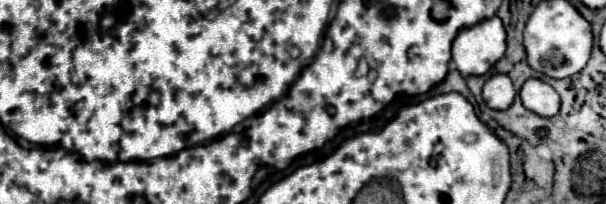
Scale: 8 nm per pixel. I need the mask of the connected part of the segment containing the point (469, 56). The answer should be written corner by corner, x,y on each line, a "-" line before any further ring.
497,16
463,28
453,40
453,62
465,76
485,74
505,54
505,28

